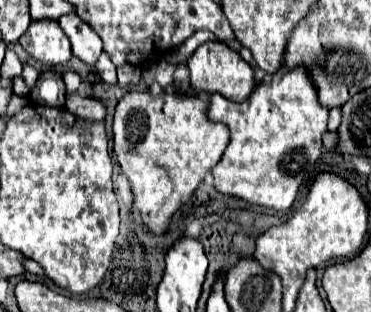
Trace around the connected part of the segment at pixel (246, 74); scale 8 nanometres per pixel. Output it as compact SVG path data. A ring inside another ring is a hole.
M203 43L195 49L193 57L187 61L189 79L195 93L221 93L229 101L245 101L255 89L253 69L241 59L241 55L229 49L225 43Z

